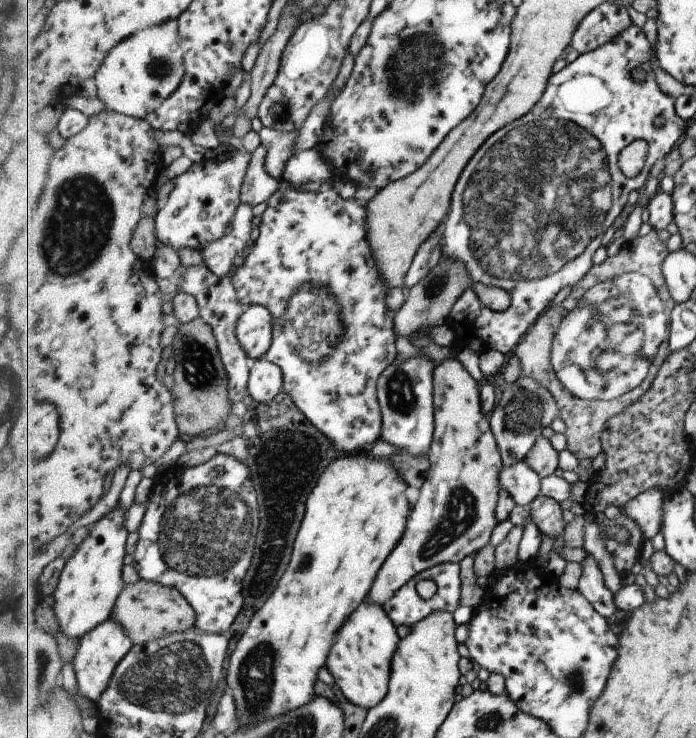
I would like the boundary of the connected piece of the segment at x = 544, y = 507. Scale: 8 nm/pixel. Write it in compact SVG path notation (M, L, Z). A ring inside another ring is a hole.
M540 495L531 505L530 512L533 522L542 535L561 536L566 530L565 520L563 520L563 508L561 504L553 498Z

